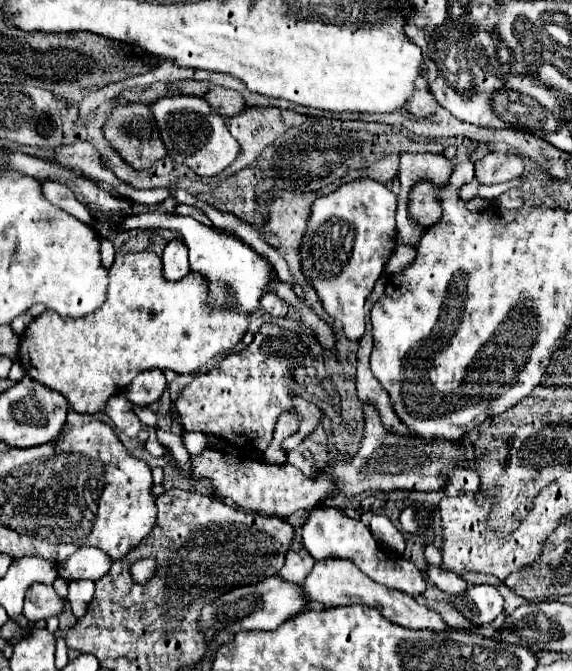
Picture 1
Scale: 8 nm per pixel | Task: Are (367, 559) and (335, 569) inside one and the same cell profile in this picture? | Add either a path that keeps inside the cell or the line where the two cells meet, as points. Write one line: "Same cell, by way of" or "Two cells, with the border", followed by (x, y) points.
Two cells, with the border (315, 561), (334, 558), (351, 560), (366, 576), (371, 577), (374, 582), (416, 598)

